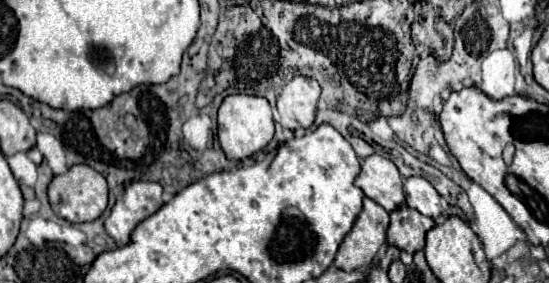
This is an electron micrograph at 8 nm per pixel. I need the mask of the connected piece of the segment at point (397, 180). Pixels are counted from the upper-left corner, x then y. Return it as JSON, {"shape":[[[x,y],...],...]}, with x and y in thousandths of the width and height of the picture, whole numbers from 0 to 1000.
{"shape":[[[678,541],[659,562],[659,597],[645,654],[656,661],[667,696],[696,724],[703,746],[718,746],[736,724],[732,618],[725,611],[721,583],[696,548]]]}

